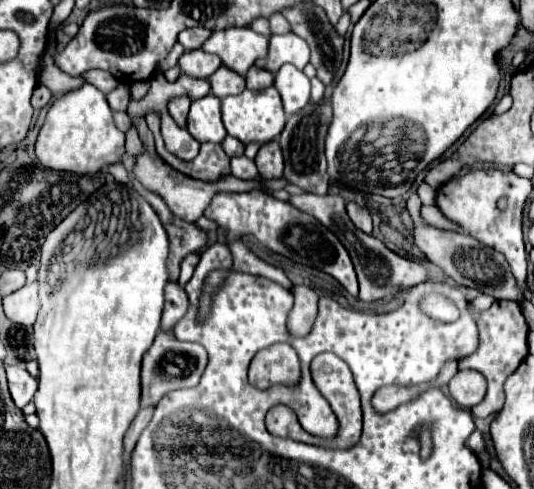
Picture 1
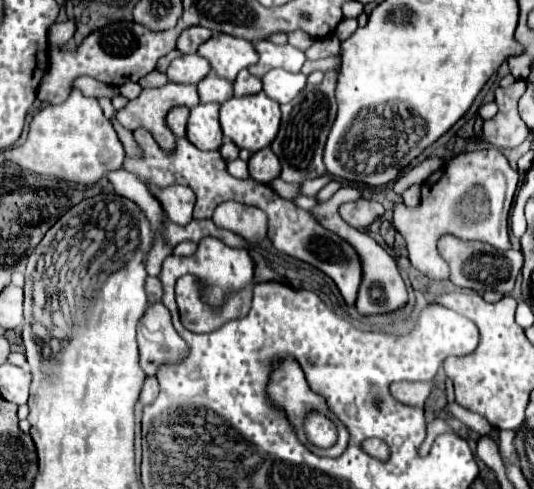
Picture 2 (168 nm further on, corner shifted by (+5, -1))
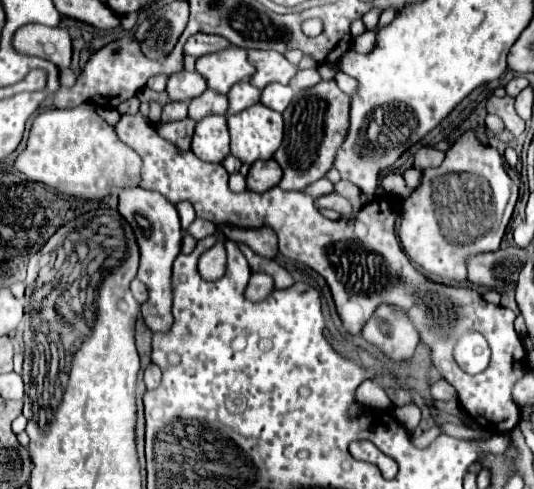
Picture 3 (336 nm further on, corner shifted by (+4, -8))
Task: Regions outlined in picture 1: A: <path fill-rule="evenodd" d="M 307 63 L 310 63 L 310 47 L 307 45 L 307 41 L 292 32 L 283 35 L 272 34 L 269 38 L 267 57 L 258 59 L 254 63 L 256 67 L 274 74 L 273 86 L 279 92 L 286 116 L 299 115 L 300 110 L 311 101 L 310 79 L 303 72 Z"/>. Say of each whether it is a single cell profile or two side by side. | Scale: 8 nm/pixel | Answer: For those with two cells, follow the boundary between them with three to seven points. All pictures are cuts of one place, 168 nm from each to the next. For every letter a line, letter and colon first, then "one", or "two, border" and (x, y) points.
A: two, border (302, 70), (294, 64), (287, 62), (273, 73)

